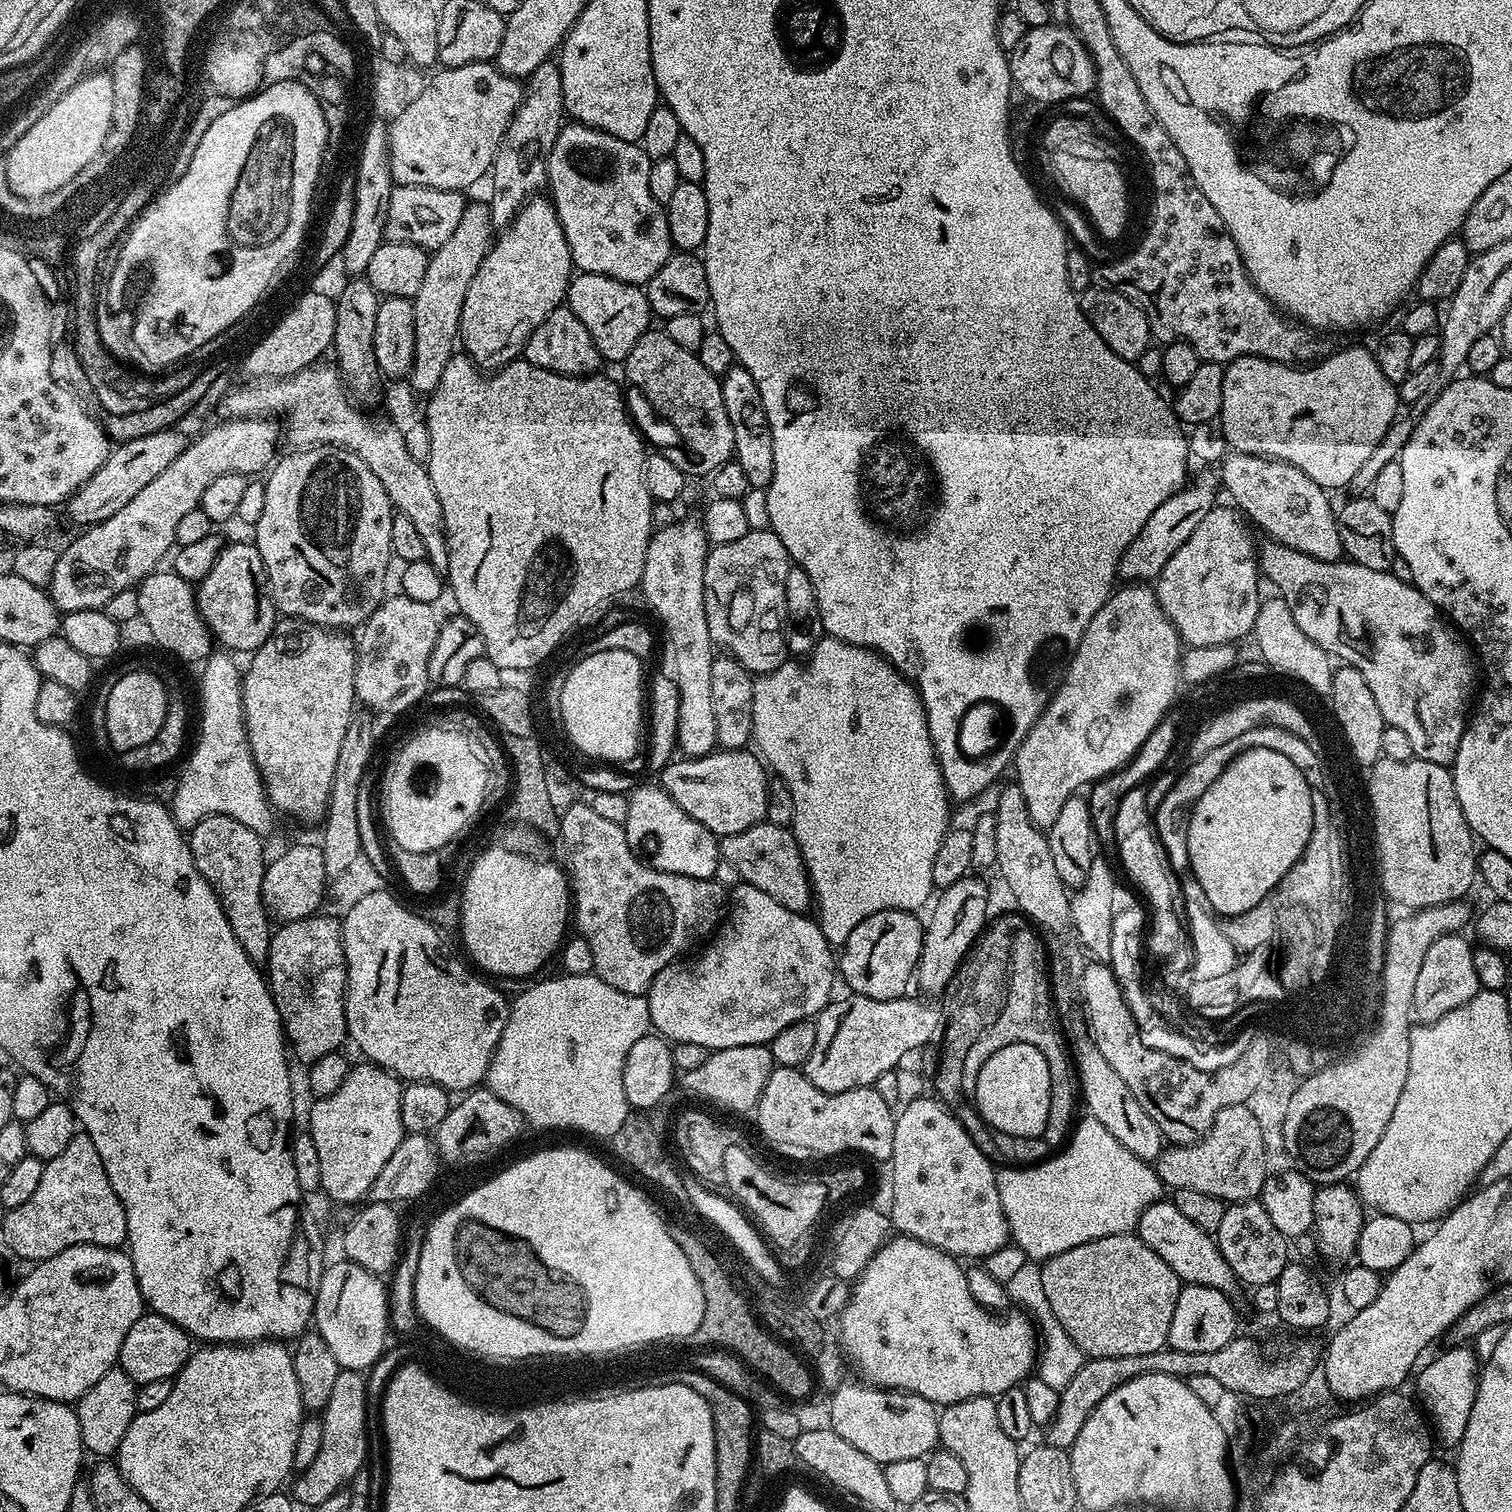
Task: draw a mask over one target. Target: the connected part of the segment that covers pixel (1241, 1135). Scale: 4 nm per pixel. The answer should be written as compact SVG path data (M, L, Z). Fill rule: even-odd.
M1246 1104L1226 1106L1226 1110L1218 1110L1218 1118L1214 1118L1210 1130L1195 1144L1165 1147L1154 1161L1154 1167L1161 1184L1168 1190L1199 1190L1225 1202L1257 1199L1268 1177L1258 1118Z

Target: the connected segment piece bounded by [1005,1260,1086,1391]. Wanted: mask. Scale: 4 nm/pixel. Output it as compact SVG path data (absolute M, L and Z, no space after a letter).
M1027 1261L1019 1270L1005 1283L1009 1299L1026 1311L1037 1326L1038 1331L1038 1355L1037 1355L1037 1377L1046 1382L1048 1386L1053 1386L1056 1391L1065 1388L1071 1378L1078 1374L1085 1362L1084 1351L1062 1328L1058 1318L1054 1317L1054 1310L1047 1301L1046 1294L1043 1292L1042 1274L1040 1264L1037 1261Z

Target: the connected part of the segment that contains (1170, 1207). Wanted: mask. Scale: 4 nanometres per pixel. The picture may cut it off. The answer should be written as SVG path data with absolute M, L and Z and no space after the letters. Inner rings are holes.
M1161 1198L1152 1203L1140 1215L1134 1232L1142 1242L1146 1242L1146 1246L1150 1246L1150 1250L1154 1250L1154 1254L1158 1254L1158 1258L1162 1258L1162 1262L1166 1262L1166 1266L1170 1266L1170 1270L1174 1270L1174 1274L1178 1274L1184 1284L1201 1284L1220 1292L1233 1291L1232 1284L1237 1283L1237 1278L1226 1258L1222 1258L1215 1235L1194 1226L1194 1222L1190 1222L1190 1218L1186 1218L1186 1214L1182 1214L1182 1210L1178 1210L1171 1199Z

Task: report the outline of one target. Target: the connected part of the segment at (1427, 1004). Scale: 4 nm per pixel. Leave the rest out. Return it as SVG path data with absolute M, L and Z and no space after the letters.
M1453 934L1438 938L1430 950L1426 950L1426 958L1422 958L1422 971L1418 973L1418 983L1414 986L1415 1019L1422 1024L1433 1024L1438 1018L1450 1014L1450 1010L1458 1010L1470 998L1481 991L1478 974L1474 970L1474 948L1463 940L1463 935Z

